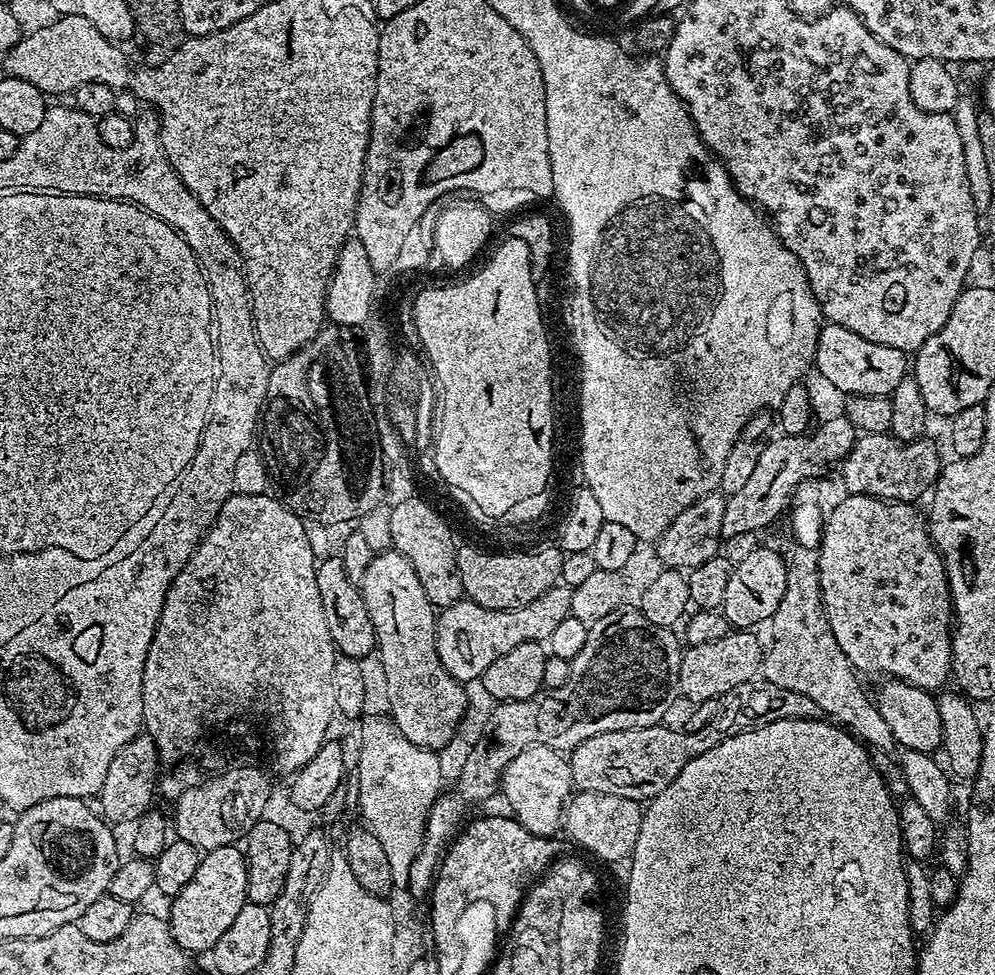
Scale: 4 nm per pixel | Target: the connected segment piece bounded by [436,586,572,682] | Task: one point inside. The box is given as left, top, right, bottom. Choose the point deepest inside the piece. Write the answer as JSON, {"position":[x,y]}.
{"position":[468,637]}

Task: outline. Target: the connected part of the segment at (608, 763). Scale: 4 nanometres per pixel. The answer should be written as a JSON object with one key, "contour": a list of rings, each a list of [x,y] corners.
{"contour":[[[763,678],[747,680],[721,696],[714,718],[695,730],[675,732],[659,723],[586,738],[586,742],[570,752],[572,783],[581,792],[601,792],[647,802],[662,794],[662,790],[682,774],[682,766],[686,766],[688,760],[698,758],[698,754],[706,754],[706,750],[718,746],[718,742],[726,738],[734,738],[734,734],[779,720],[819,720],[824,715],[821,706],[797,691],[782,689]]]}

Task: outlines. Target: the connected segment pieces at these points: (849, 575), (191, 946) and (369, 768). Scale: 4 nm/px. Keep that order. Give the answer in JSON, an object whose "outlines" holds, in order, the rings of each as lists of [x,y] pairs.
{"outlines":[[[[845,495],[845,500],[833,510],[827,513],[823,536],[820,542],[820,570],[821,592],[824,595],[825,612],[828,615],[830,629],[838,640],[838,646],[842,648],[851,665],[856,670],[869,668],[872,672],[888,672],[889,677],[906,680],[909,684],[929,690],[940,690],[949,683],[952,674],[952,637],[954,635],[954,609],[952,606],[952,592],[948,588],[948,571],[944,568],[944,560],[940,557],[940,551],[932,543],[932,536],[928,532],[925,517],[915,512],[913,505],[908,502],[895,500],[880,500],[876,496]]],[[[235,843],[210,849],[201,855],[194,878],[190,878],[178,895],[172,897],[172,909],[167,919],[172,937],[182,951],[211,953],[214,942],[222,938],[222,933],[234,923],[234,918],[238,918],[238,910],[248,903],[247,877],[248,863]]],[[[387,715],[372,716],[360,728],[360,757],[356,760],[356,780],[360,783],[360,810],[365,820],[363,823],[375,834],[378,842],[382,842],[382,850],[386,850],[386,862],[390,862],[393,885],[407,885],[410,868],[414,866],[414,860],[424,846],[428,816],[442,796],[440,786],[445,780],[439,768],[438,755],[431,748],[423,748],[410,742],[410,738],[406,738],[406,734],[402,734],[402,730],[398,730],[398,726]]]]}

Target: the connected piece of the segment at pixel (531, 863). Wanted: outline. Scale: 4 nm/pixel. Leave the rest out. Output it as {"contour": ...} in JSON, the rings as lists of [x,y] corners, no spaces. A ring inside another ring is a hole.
{"contour":[[[489,814],[480,816],[473,824],[465,823],[457,831],[455,839],[448,845],[440,862],[440,869],[444,872],[536,872],[543,876],[561,855],[559,839],[550,836],[539,836],[528,832],[526,826],[512,820],[511,816]]]}

